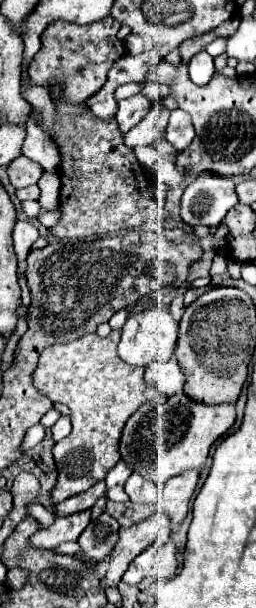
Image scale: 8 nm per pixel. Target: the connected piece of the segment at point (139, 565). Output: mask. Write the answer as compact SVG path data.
M172 541L168 543L152 543L146 547L128 567L122 581L128 585L136 585L148 577L170 579L176 575L176 547Z

